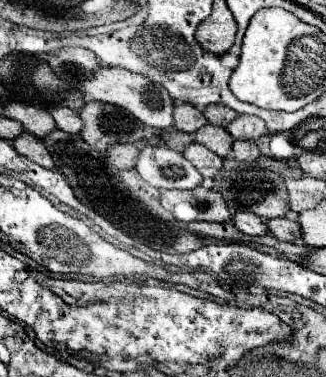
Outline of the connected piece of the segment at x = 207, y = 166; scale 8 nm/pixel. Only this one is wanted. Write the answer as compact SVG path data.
M191 143L185 147L183 151L185 159L189 159L195 169L203 175L203 177L215 177L221 167L223 167L223 159L219 155L215 155L213 151L209 151L205 145L201 143Z

